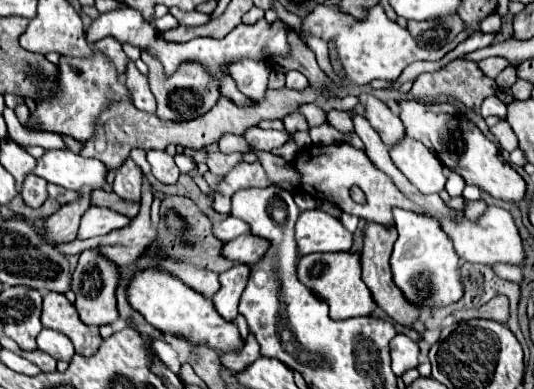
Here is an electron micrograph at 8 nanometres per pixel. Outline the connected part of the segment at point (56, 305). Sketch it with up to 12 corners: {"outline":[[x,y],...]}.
{"outline":[[61,293],[43,297],[41,323],[67,335],[75,353],[93,355],[99,327],[85,325]]}

